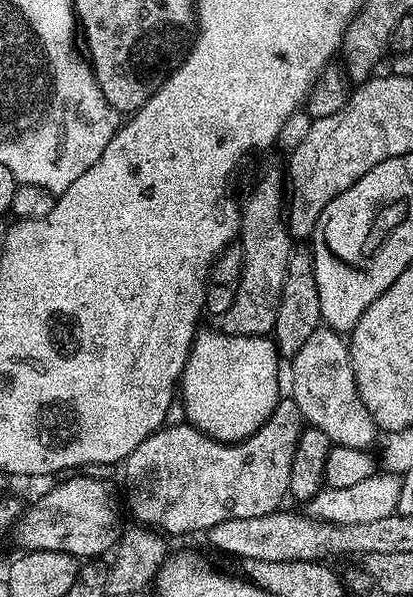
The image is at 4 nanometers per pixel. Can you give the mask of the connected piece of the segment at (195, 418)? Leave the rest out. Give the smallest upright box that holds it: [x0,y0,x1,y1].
[179,330,282,443]

